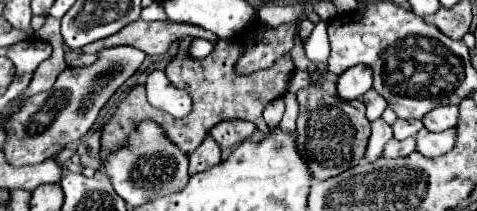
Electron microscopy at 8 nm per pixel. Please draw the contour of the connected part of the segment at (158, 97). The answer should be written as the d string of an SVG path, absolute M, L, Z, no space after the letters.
M153 70L147 76L145 88L148 102L173 118L185 118L193 108L193 98L181 88L175 88L163 70Z

